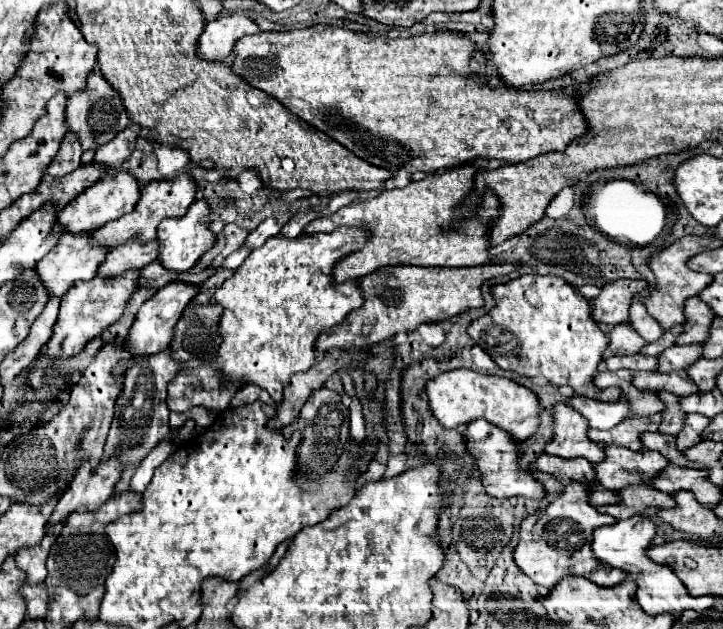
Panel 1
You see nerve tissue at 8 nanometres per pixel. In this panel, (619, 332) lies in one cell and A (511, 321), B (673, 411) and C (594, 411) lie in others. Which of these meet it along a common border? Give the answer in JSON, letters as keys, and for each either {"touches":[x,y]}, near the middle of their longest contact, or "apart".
{"A":{"touches":[608,343]},"B":"apart","C":"apart"}

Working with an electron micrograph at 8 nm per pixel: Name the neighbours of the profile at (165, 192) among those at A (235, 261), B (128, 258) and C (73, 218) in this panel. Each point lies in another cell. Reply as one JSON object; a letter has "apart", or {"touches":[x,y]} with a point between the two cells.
{"A":"apart","B":{"touches":[132,239]},"C":{"touches":[123,215]}}

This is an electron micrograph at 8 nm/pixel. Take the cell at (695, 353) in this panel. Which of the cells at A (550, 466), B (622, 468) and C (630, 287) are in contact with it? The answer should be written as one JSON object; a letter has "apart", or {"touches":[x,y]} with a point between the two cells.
{"A":"apart","B":"apart","C":"apart"}

